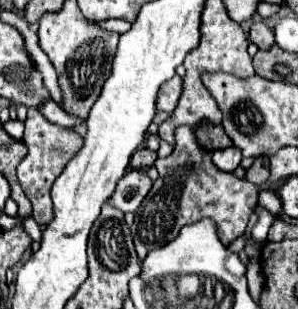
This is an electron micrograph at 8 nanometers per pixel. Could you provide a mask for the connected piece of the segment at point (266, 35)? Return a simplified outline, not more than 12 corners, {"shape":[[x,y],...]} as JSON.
{"shape":[[254,22],[250,40],[260,50],[274,46],[274,32],[264,22]]}

